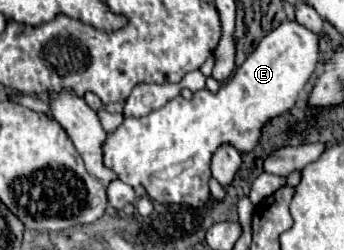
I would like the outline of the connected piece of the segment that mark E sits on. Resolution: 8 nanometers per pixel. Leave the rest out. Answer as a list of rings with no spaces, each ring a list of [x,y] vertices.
[[[282,22],[276,30],[266,34],[256,50],[246,58],[246,62],[236,70],[236,74],[220,88],[218,94],[208,92],[206,88],[196,92],[192,100],[182,96],[172,98],[158,110],[152,110],[148,116],[132,118],[124,116],[124,122],[106,134],[104,140],[104,166],[110,168],[122,182],[130,186],[142,184],[148,196],[160,204],[186,204],[186,206],[202,206],[208,196],[208,180],[210,180],[210,158],[216,148],[224,142],[230,142],[240,152],[250,152],[260,138],[262,126],[274,118],[290,110],[314,74],[318,62],[318,44],[320,38],[306,30],[298,22]]]

